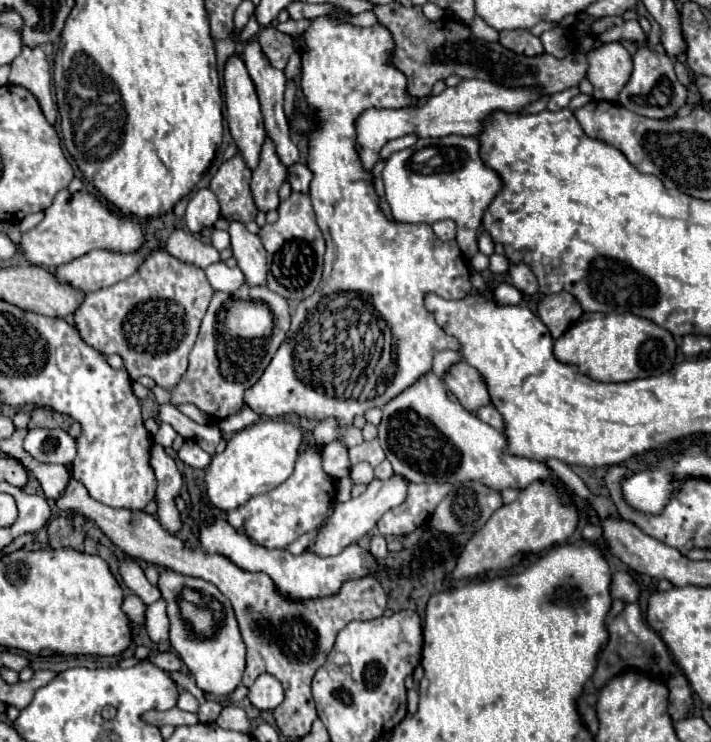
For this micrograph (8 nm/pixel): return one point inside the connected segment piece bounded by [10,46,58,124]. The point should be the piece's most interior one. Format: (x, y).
(31, 70)

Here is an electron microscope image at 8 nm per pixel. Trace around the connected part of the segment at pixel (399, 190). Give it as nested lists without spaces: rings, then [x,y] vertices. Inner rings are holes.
[[[466,136],[420,138],[412,148],[400,150],[386,160],[382,172],[386,200],[398,222],[454,220],[460,230],[460,250],[466,258],[478,254],[478,232],[484,210],[502,190],[500,176],[480,158],[480,142]]]

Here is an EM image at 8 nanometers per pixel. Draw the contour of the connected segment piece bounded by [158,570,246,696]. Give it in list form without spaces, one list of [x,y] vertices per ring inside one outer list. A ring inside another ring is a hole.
[[[162,570],[160,572],[160,580],[158,580],[158,588],[162,592],[162,598],[166,600],[168,604],[168,618],[170,618],[170,644],[172,648],[178,652],[178,656],[182,658],[182,662],[188,666],[188,670],[192,672],[194,676],[194,682],[200,690],[208,692],[208,694],[216,694],[216,696],[228,696],[236,690],[236,686],[240,684],[242,680],[242,674],[244,674],[244,656],[246,656],[246,646],[240,638],[240,630],[238,630],[238,622],[234,618],[234,612],[232,612],[232,606],[228,602],[228,598],[210,582],[202,580],[202,578],[190,578],[190,576],[182,576],[182,574],[176,574],[172,570]],[[182,588],[192,588],[192,590],[198,590],[198,592],[206,592],[210,596],[214,596],[222,606],[224,606],[224,628],[218,630],[214,634],[214,638],[198,638],[194,634],[190,634],[184,626],[184,620],[182,620],[182,614],[180,614],[180,608],[178,608],[178,598],[180,598],[180,592]]]

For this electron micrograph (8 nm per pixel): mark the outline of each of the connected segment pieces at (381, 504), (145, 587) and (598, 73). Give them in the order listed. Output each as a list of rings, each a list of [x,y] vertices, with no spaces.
[[[392,474],[388,480],[378,480],[374,478],[366,492],[362,492],[356,498],[350,498],[348,502],[342,502],[336,506],[334,514],[324,522],[316,542],[308,548],[316,554],[324,554],[324,556],[332,556],[338,554],[340,550],[344,550],[344,546],[350,546],[354,542],[358,542],[360,538],[364,538],[366,534],[370,534],[374,530],[374,526],[378,524],[378,520],[392,508],[400,506],[408,496],[408,480],[400,474]]]
[[[122,560],[122,562],[120,562],[120,574],[122,574],[126,586],[128,586],[130,590],[134,590],[134,592],[142,598],[144,604],[152,604],[152,602],[156,602],[156,600],[160,598],[158,588],[152,586],[152,584],[146,580],[142,568],[140,568],[136,562],[132,562],[132,560]]]
[[[610,42],[588,52],[588,62],[588,80],[594,86],[592,98],[616,102],[632,74],[632,58],[628,50],[620,42]]]

